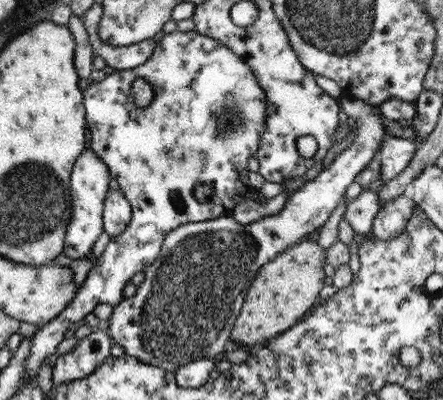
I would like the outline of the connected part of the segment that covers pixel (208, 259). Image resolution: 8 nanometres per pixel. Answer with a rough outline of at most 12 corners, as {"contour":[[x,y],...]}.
{"contour":[[379,107],[279,213],[167,235],[107,333],[177,373],[234,346],[261,268],[318,231],[377,160]]}

